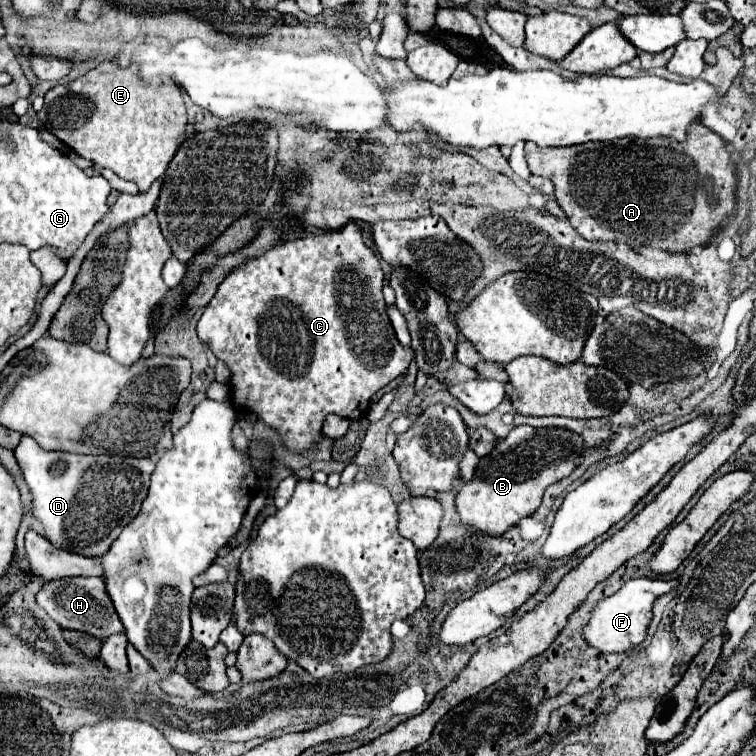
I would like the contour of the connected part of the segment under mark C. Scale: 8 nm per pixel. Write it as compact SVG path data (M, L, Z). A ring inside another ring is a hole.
M349 222L347 226L343 226L341 230L333 230L333 232L323 232L323 234L309 234L305 238L293 240L293 242L285 242L281 246L273 246L271 250L267 250L265 254L251 258L245 266L233 270L217 288L217 294L213 296L213 300L207 304L203 316L197 322L197 336L201 342L205 342L213 354L223 360L229 370L231 370L231 394L233 394L233 402L237 406L247 406L249 410L253 410L265 424L273 426L279 430L279 434L285 440L285 446L289 450L295 452L303 452L309 450L321 436L321 426L327 414L337 414L349 420L355 418L363 418L369 410L369 400L371 396L381 390L383 386L387 386L391 380L395 380L397 376L405 374L409 362L413 360L415 352L411 348L403 348L395 336L395 330L389 322L387 316L387 306L383 300L383 270L379 264L377 254L363 242L361 238L361 226L357 222Z

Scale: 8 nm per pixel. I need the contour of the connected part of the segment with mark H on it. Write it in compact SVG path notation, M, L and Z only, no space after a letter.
M57 578L43 584L39 594L35 596L37 604L49 612L49 616L61 626L61 628L73 628L87 632L99 640L105 640L111 634L123 632L123 624L119 622L119 616L115 614L115 608L111 606L111 600L107 598L105 586L101 578Z

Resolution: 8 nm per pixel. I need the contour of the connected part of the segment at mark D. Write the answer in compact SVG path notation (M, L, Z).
M29 436L15 448L25 482L33 496L31 514L43 524L45 540L55 548L97 558L103 556L121 530L135 518L149 490L149 476L155 470L151 458L133 456L81 456L47 452Z

